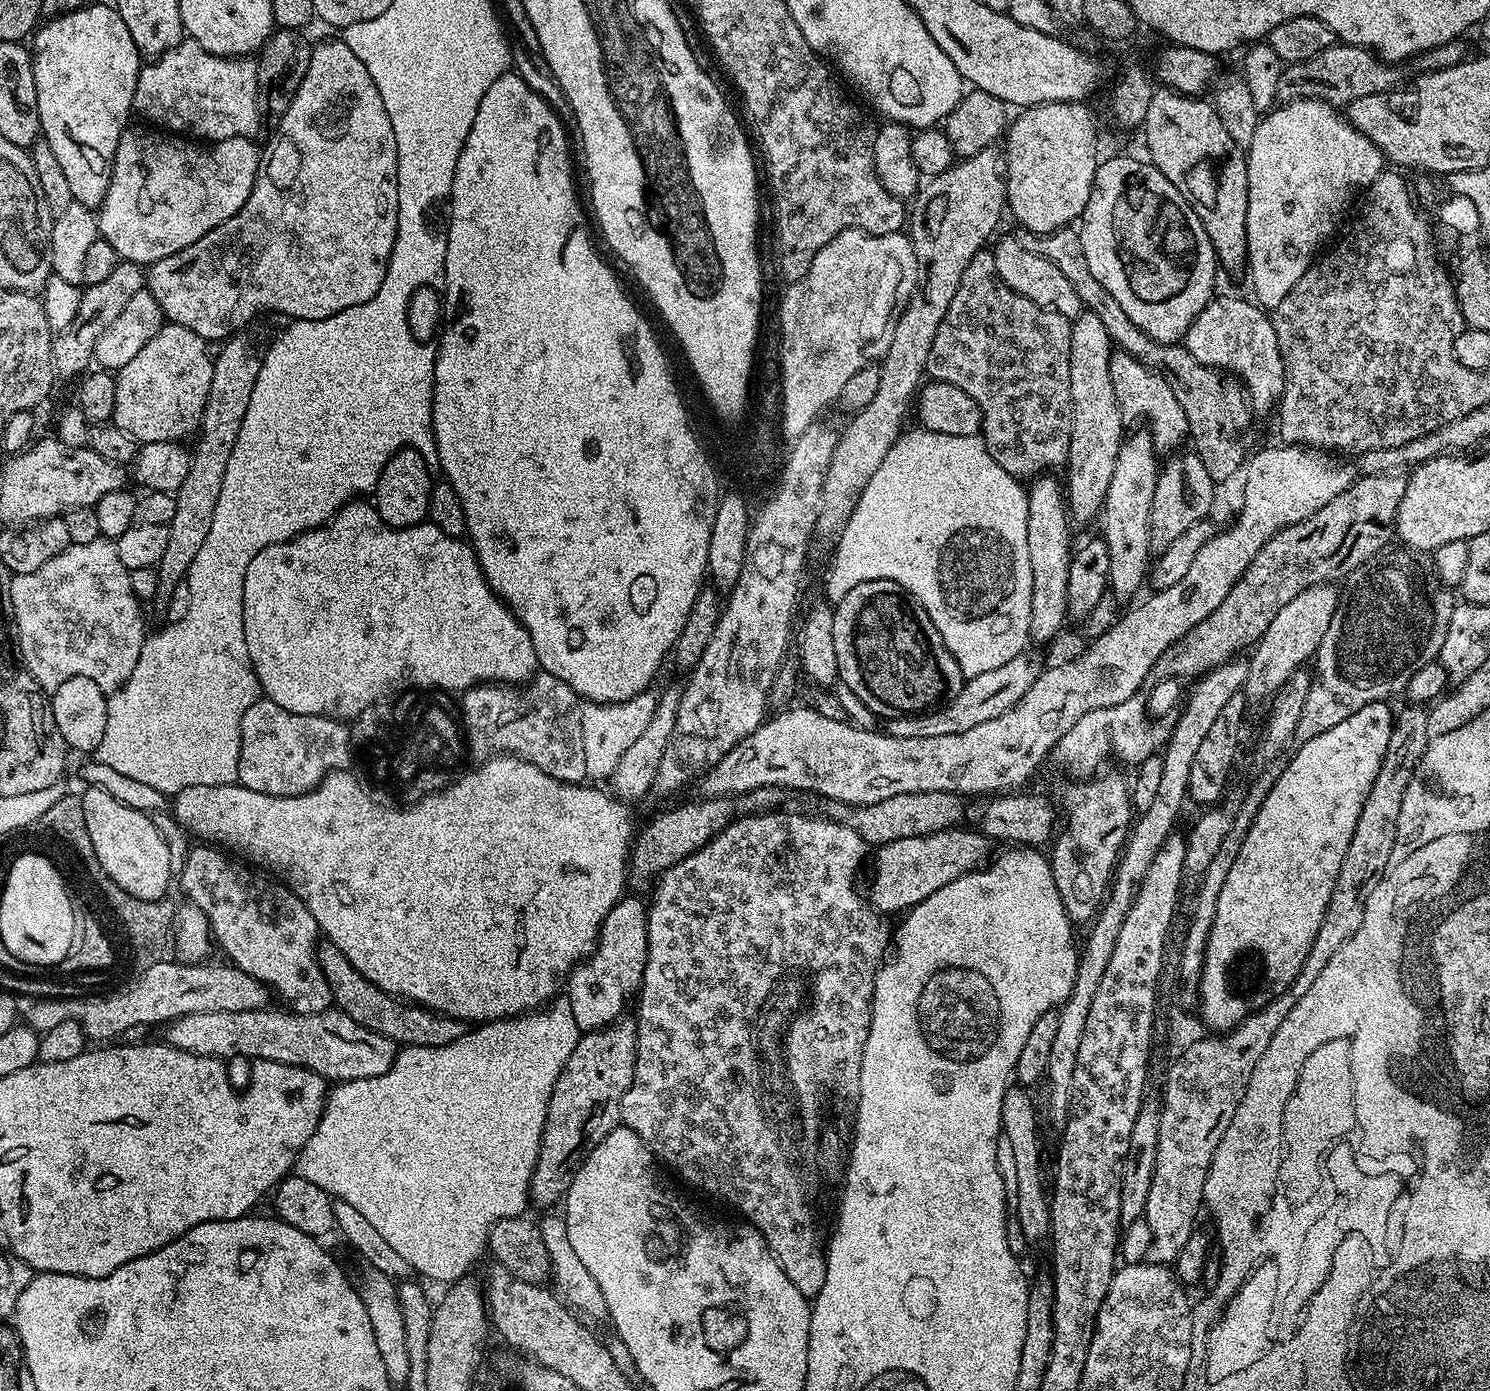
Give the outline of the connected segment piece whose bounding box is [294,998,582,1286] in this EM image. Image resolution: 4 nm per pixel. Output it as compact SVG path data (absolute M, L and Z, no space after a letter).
M557 998L543 1010L525 1012L522 1016L510 1016L503 1020L489 1020L465 1031L462 1038L450 1042L446 1046L414 1046L409 1044L401 1047L396 1053L394 1062L386 1074L378 1074L374 1078L361 1080L346 1080L337 1083L329 1091L328 1102L320 1115L314 1134L310 1134L310 1142L296 1157L295 1175L306 1178L306 1182L314 1182L314 1186L322 1186L328 1195L350 1202L362 1218L367 1218L374 1225L374 1230L382 1234L386 1246L394 1250L401 1258L406 1258L409 1269L413 1273L421 1272L428 1280L437 1280L443 1286L451 1286L457 1280L463 1280L469 1275L472 1263L488 1248L490 1230L500 1220L511 1216L519 1216L525 1211L524 1203L530 1200L532 1175L538 1162L542 1134L546 1126L546 1114L550 1094L554 1090L554 1082L562 1074L570 1054L574 1054L574 1046L581 1038L578 1022L574 1022L574 1014L570 1010L567 998Z

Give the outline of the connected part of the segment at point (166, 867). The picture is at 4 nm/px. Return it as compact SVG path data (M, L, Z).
M88 786L85 789L81 802L86 829L102 870L134 898L165 899L169 895L168 883L171 880L173 883L174 873L170 870L170 850L166 850L166 842L162 834L158 834L151 815L126 806L101 788Z

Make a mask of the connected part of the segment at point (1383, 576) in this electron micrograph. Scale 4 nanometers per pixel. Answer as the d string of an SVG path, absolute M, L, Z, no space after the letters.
M1412 550L1392 551L1372 557L1351 573L1352 589L1330 618L1330 630L1326 630L1314 657L1316 681L1314 678L1308 685L1294 735L1297 741L1346 722L1350 714L1370 702L1387 701L1395 692L1403 693L1410 678L1439 657L1457 597L1441 582L1431 559Z

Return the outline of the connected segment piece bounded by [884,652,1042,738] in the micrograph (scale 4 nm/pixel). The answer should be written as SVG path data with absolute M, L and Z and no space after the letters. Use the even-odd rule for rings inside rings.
M1023 652L1010 659L997 669L988 670L983 674L969 677L958 695L951 701L932 712L922 716L891 717L885 724L884 730L888 735L902 738L938 737L945 734L958 734L979 723L998 718L1006 710L1021 700L1022 695L1030 690L1042 671L1042 664L1028 652Z

